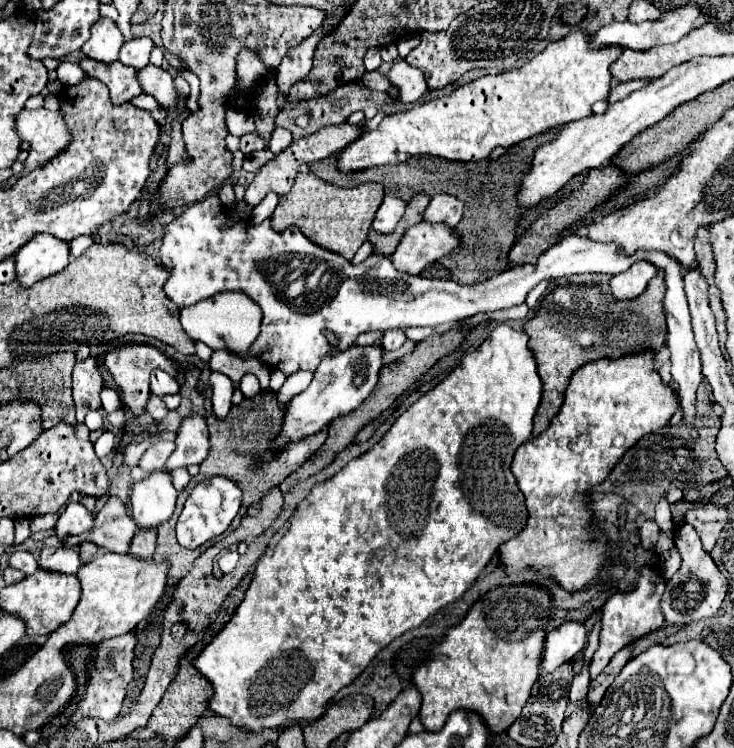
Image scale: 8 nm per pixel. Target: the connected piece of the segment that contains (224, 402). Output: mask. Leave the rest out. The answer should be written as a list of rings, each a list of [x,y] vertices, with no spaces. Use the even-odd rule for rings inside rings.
[[[212,372],[210,388],[212,388],[212,406],[216,416],[226,416],[232,398],[232,380],[222,372]]]

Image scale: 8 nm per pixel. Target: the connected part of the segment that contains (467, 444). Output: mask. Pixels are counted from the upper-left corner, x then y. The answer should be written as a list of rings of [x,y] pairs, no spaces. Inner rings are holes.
[[[498,324],[490,338],[472,354],[464,356],[462,362],[452,370],[448,378],[444,378],[438,386],[420,396],[402,416],[396,418],[392,428],[384,434],[384,438],[374,444],[366,454],[350,460],[338,474],[330,480],[320,482],[312,488],[312,492],[296,506],[294,514],[284,522],[284,526],[272,536],[264,554],[256,562],[254,578],[248,590],[244,592],[244,600],[232,614],[230,622],[212,638],[212,642],[194,658],[194,668],[212,682],[214,694],[210,698],[210,710],[216,714],[228,716],[236,726],[246,730],[262,730],[262,728],[286,728],[296,724],[298,720],[314,722],[324,714],[330,698],[344,686],[348,686],[368,662],[388,646],[396,636],[418,628],[422,620],[436,614],[440,608],[458,600],[480,576],[486,568],[494,552],[500,544],[516,536],[528,518],[524,506],[524,494],[520,492],[512,472],[512,456],[520,444],[530,440],[532,436],[532,418],[542,398],[542,380],[536,370],[536,358],[528,346],[528,334],[516,332],[508,324]]]

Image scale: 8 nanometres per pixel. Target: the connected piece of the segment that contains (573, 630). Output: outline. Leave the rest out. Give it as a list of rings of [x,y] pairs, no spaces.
[[[564,622],[550,630],[542,653],[541,671],[552,673],[564,662],[570,662],[586,646],[586,628],[582,622]]]

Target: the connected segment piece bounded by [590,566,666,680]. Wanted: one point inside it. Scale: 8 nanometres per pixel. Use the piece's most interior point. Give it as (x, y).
(626, 616)

